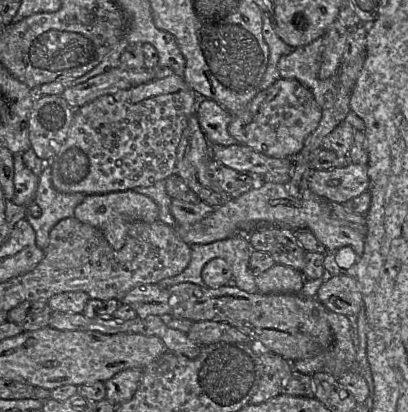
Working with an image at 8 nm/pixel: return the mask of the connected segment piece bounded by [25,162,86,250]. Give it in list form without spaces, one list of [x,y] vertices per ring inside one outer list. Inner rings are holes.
[[[45,162],[45,167],[38,176],[38,187],[33,201],[40,207],[41,215],[34,218],[29,213],[25,219],[31,224],[36,234],[36,244],[45,249],[52,228],[61,220],[72,217],[75,208],[84,200],[83,193],[62,193],[52,184],[51,168]]]

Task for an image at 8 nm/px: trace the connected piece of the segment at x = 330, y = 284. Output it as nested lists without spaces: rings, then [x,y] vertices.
[[[326,275],[316,299],[332,312],[358,315],[362,298],[354,275]]]

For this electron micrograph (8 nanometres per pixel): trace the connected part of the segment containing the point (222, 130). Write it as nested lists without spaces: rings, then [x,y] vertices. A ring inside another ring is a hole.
[[[197,95],[197,102],[194,104],[194,113],[196,113],[200,127],[210,145],[230,146],[238,143],[228,131],[232,114],[217,102],[205,99],[199,103]]]

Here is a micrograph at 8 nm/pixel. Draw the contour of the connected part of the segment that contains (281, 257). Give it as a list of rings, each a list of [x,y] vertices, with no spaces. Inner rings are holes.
[[[270,227],[250,232],[247,238],[254,250],[269,253],[275,263],[302,271],[305,250],[298,243],[294,230],[288,227]]]

